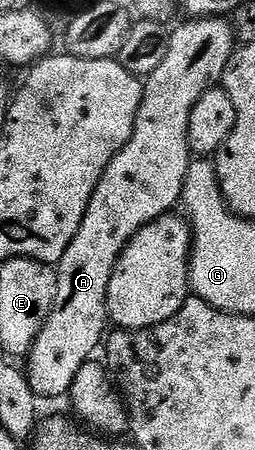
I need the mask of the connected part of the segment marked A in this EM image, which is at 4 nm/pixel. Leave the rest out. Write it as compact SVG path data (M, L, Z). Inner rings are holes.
M220 17L185 19L178 29L174 28L170 32L167 56L145 81L143 103L139 103L139 115L135 119L135 131L131 139L127 139L123 151L119 151L119 155L115 155L115 159L107 163L107 171L103 171L103 179L99 179L99 187L95 187L91 203L87 203L87 215L83 215L79 232L75 234L75 239L71 239L71 247L67 247L63 259L56 266L55 303L27 358L31 391L35 391L38 398L64 398L75 383L75 375L79 375L79 367L89 362L96 354L93 353L96 349L98 352L102 348L107 337L105 325L110 324L107 291L111 287L111 275L121 258L121 252L139 230L147 227L147 223L172 214L178 208L191 160L187 143L187 119L191 119L191 107L195 107L201 96L220 82L234 52L233 26Z

